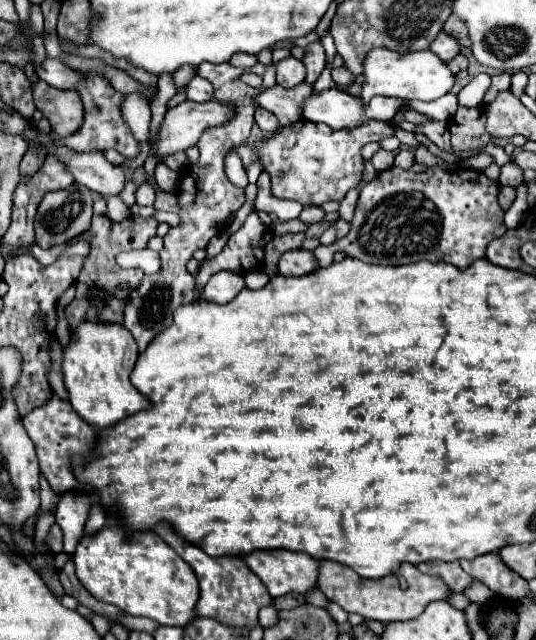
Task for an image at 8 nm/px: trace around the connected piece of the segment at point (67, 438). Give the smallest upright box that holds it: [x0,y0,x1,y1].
[22,393,96,495]

